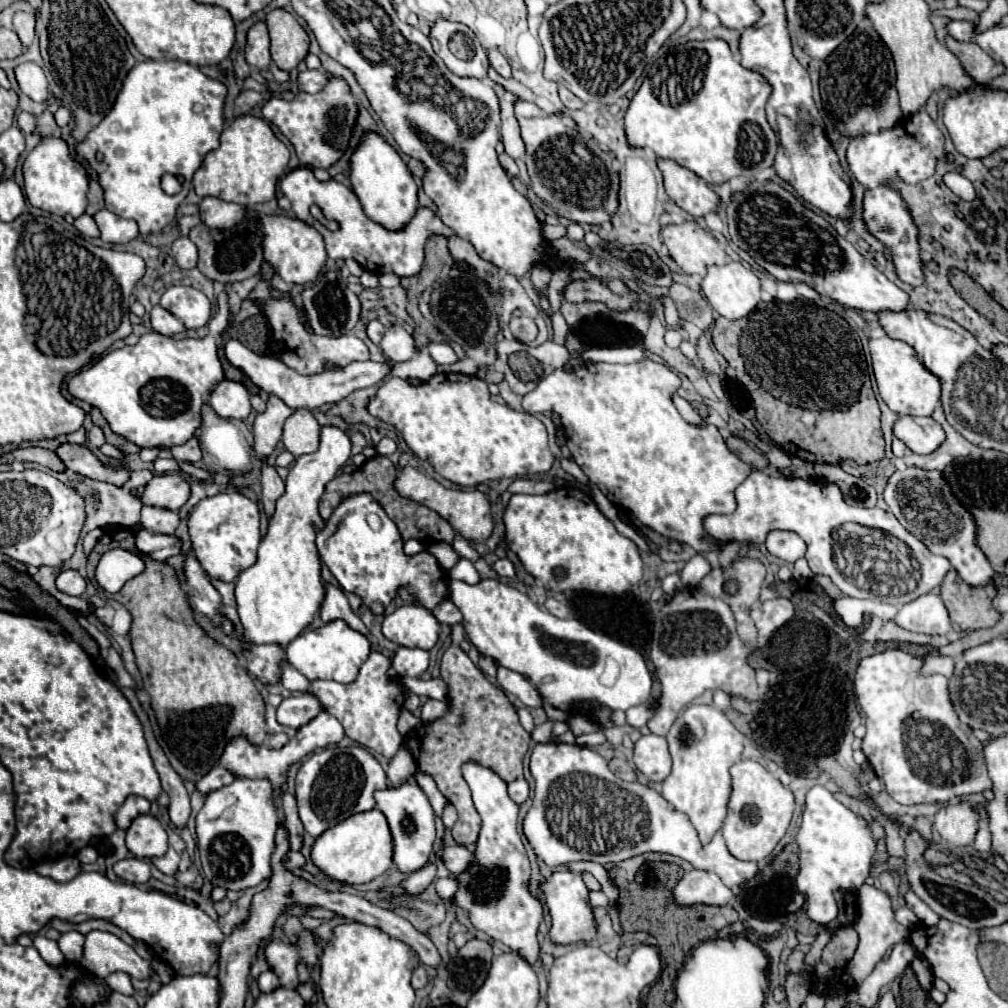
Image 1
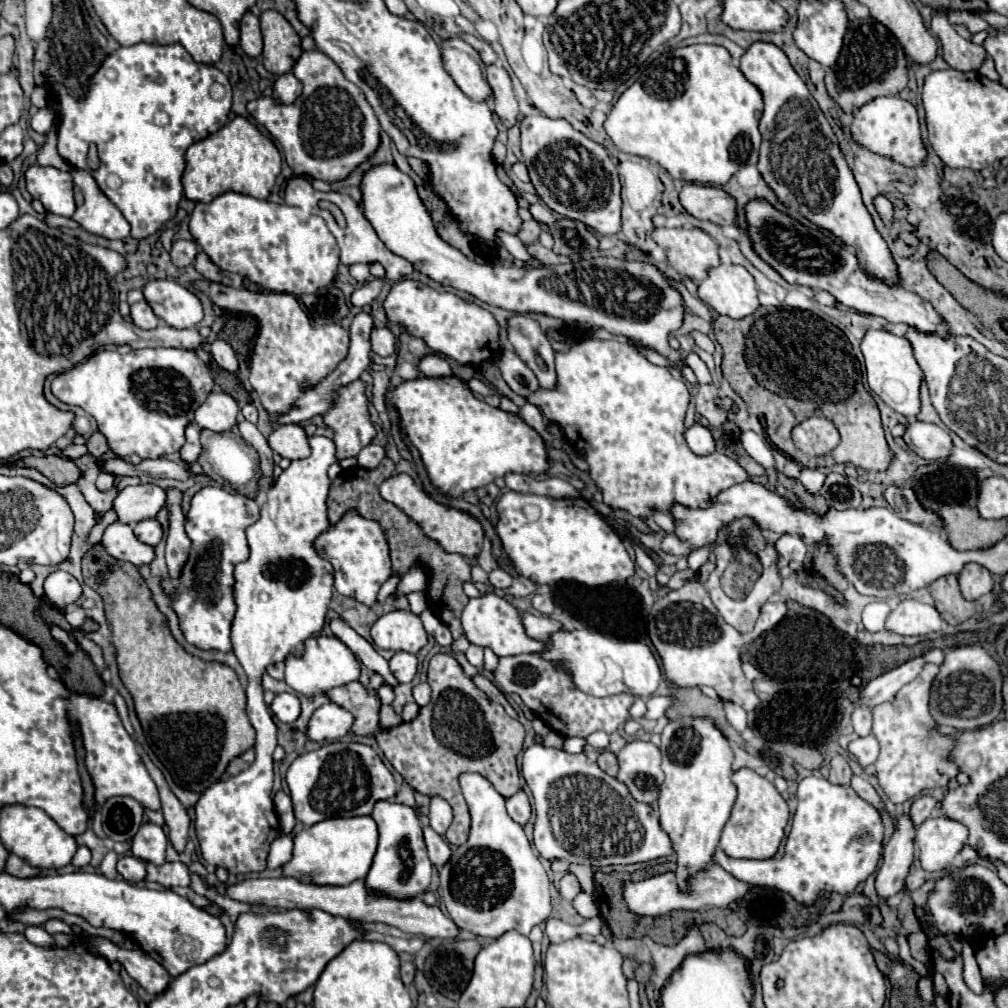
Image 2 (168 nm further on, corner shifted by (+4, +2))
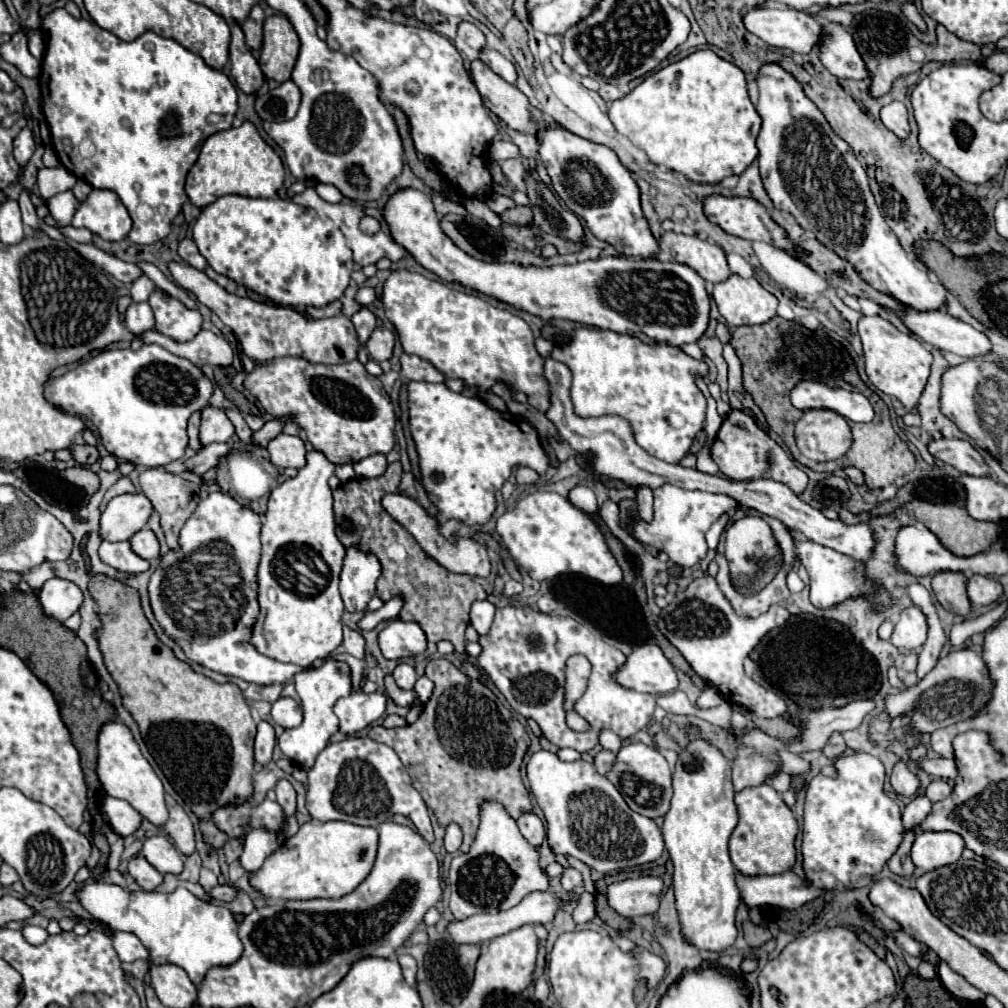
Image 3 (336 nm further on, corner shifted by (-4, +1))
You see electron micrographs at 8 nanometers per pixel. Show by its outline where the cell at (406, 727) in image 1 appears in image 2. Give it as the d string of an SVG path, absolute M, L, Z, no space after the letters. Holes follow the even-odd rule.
M384 704L384 706L380 708L380 724L382 724L384 728L394 728L394 726L398 726L400 722L402 722L402 716L396 714L392 706Z

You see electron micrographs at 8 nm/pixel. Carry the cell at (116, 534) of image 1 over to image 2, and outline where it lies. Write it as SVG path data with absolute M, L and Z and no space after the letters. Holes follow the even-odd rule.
M94 544L82 558L82 576L84 582L94 588L104 598L106 618L112 626L112 642L116 648L116 660L120 668L120 678L124 686L130 690L136 714L142 722L144 734L160 762L170 770L172 778L186 790L194 790L202 794L210 784L220 780L228 762L240 756L244 750L254 746L254 728L246 714L246 692L236 676L236 672L222 662L208 662L190 652L186 652L176 638L172 636L166 616L158 610L152 600L152 592L142 578L138 566L130 562L122 562L112 558L102 544ZM106 564L114 566L114 572L106 576L104 582L96 582L96 572L100 572Z

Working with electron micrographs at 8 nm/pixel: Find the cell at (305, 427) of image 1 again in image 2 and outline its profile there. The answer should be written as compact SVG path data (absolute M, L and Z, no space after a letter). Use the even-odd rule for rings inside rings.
M282 424L274 428L274 432L268 438L268 444L274 452L288 460L306 458L310 454L308 436L300 424Z

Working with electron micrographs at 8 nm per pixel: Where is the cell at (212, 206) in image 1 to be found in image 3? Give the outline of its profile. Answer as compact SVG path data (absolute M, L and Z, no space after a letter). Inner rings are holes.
M224 195L202 209L192 233L200 255L216 273L234 279L238 285L244 285L246 289L268 297L282 307L326 307L340 299L350 283L354 261L344 233L326 215L316 213L310 207L296 205L288 199L252 199L242 195Z

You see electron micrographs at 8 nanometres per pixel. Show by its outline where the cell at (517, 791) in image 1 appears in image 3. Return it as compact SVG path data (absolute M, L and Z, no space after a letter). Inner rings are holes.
M524 813L520 819L518 819L518 829L520 833L524 835L524 839L532 845L532 847L540 847L546 839L546 831L542 827L542 821L538 819L538 815L534 813Z

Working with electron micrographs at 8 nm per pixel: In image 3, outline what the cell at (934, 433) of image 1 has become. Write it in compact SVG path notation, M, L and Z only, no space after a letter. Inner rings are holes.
M934 439L930 441L928 449L936 459L952 465L960 473L974 475L974 477L990 477L990 469L986 461L968 441L960 441L960 439L938 439L936 441Z

